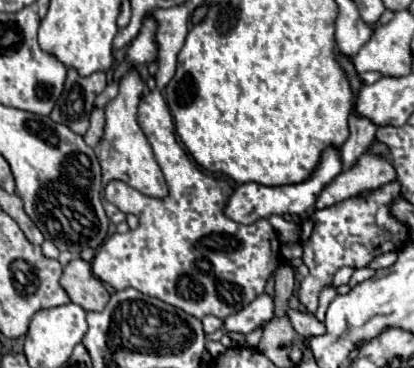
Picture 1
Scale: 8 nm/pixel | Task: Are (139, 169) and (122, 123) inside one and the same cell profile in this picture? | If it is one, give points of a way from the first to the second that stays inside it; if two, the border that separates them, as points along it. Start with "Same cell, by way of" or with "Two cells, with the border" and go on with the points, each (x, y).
Same cell, by way of (126, 146)

